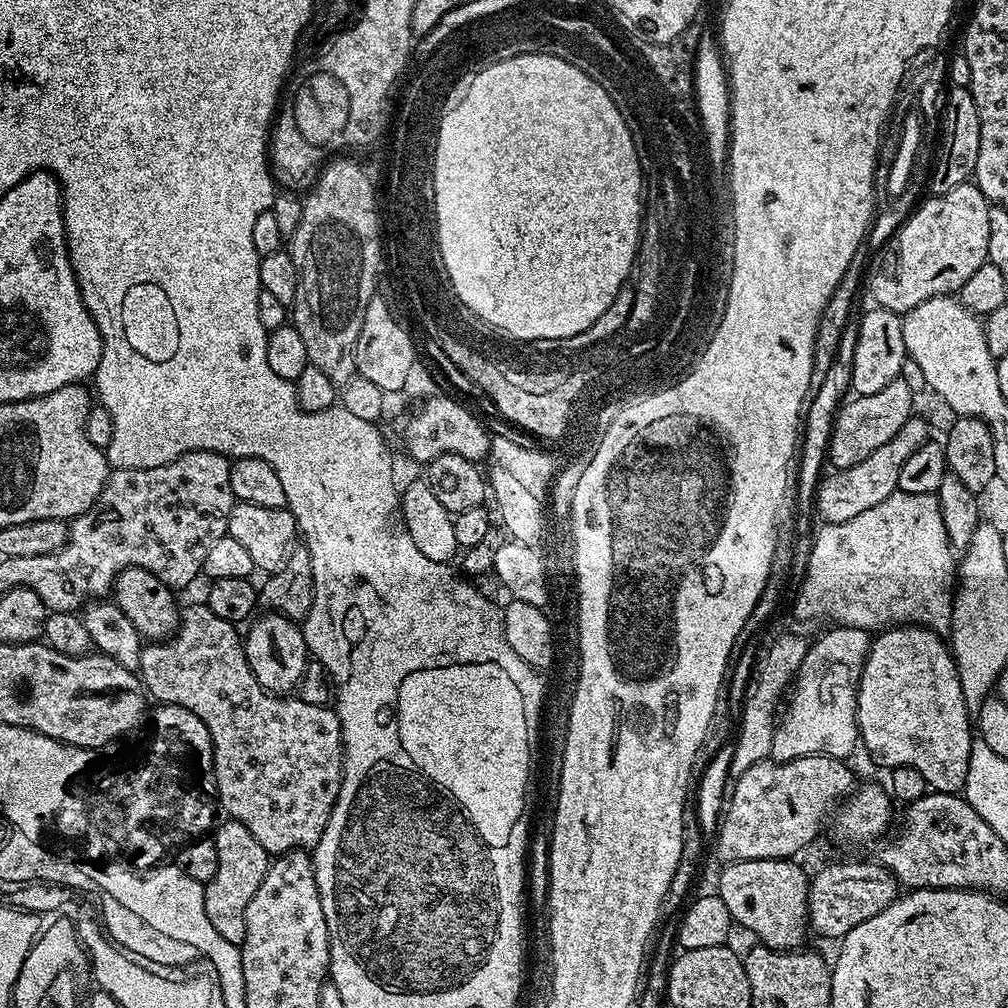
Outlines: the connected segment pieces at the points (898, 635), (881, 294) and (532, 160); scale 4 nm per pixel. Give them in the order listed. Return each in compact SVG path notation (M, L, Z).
M893 626L881 631L871 641L860 684L856 687L856 726L860 729L863 747L865 744L873 758L885 764L885 769L914 766L914 770L919 770L922 778L926 778L929 789L959 793L970 766L974 720L962 698L956 658L949 645L942 641L942 636L930 628Z
M965 182L954 186L954 190L946 190L946 194L932 194L929 197L900 225L891 240L883 246L876 265L872 269L869 267L866 272L868 288L876 299L873 301L879 307L888 308L897 314L909 312L914 306L935 296L959 293L966 278L970 278L970 274L974 274L974 270L978 270L978 266L982 266L988 258L986 242L990 238L990 202L982 190L975 183Z
M526 53L524 56L512 57L508 61L498 62L492 67L492 71L478 74L478 79L466 85L462 95L457 99L456 105L448 109L444 119L444 132L440 132L438 138L436 161L433 164L434 195L438 201L438 220L440 222L440 244L444 248L446 271L449 280L458 298L462 300L478 316L478 318L491 324L493 328L499 329L505 337L513 336L516 340L531 342L536 339L568 339L576 337L586 330L586 326L594 326L606 310L616 302L618 292L629 283L634 272L634 265L637 263L637 249L640 247L641 225L642 225L642 197L645 195L646 173L640 165L638 150L635 148L634 138L628 129L626 121L623 120L618 106L611 100L610 94L606 92L594 80L568 61L562 58L548 56L546 53Z

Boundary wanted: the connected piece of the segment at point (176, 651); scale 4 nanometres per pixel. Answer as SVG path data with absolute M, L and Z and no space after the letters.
M204 602L181 611L180 627L175 636L143 645L138 675L153 701L186 706L186 710L198 714L198 718L206 722L214 746L211 775L216 776L215 795L219 807L221 804L231 819L242 822L269 857L315 849L326 830L326 822L330 822L344 773L344 743L335 707L310 706L310 702L302 702L288 694L274 696L267 692L250 670L237 625L226 622L226 618L218 618Z

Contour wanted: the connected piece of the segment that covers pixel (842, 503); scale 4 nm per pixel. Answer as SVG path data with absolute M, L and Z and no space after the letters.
M914 414L906 422L906 426L902 426L902 430L894 434L890 442L878 446L878 450L870 454L870 458L858 462L858 466L829 471L816 489L816 512L819 519L821 516L824 524L850 522L850 518L870 510L870 506L878 506L882 498L890 498L890 494L898 489L898 474L902 474L902 462L906 462L910 454L918 451L929 436L927 422Z

